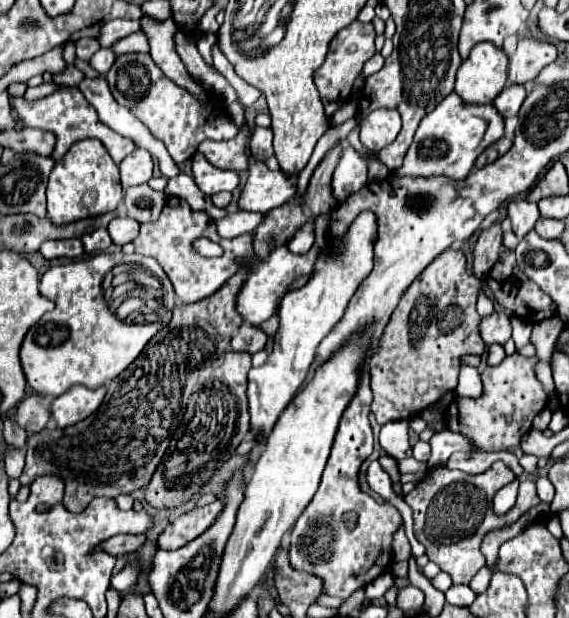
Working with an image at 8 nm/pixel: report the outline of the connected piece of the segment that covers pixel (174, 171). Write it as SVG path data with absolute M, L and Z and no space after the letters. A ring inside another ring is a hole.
M99 75L99 78L96 79L84 78L83 82L79 84L79 90L93 104L93 108L97 110L99 120L103 124L107 124L109 128L113 128L115 132L119 132L127 138L133 138L137 147L146 149L157 158L161 174L165 178L177 176L181 172L179 166L175 166L175 162L169 158L163 142L153 138L143 122L139 122L125 106L115 102L104 75Z

